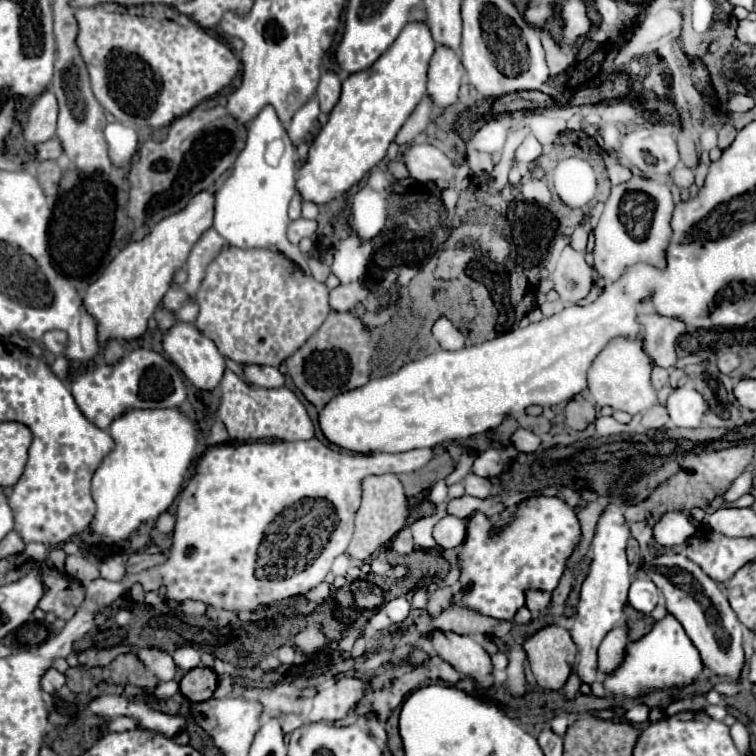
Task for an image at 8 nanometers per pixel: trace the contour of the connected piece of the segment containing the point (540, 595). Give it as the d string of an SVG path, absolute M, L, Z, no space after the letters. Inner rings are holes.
M527 590L527 598L525 598L525 606L537 614L541 610L545 610L549 606L551 594L549 592L539 592L539 590Z

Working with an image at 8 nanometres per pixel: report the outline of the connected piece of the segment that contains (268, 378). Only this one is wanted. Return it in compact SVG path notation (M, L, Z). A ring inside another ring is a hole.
M245 364L243 366L243 376L247 378L247 382L251 382L255 386L261 386L261 388L279 388L285 382L283 374L273 366Z

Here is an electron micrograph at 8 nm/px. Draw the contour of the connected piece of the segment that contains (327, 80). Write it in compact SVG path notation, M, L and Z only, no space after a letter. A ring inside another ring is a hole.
M321 72L319 86L317 86L317 100L321 104L321 110L327 114L335 106L341 94L341 80L335 72Z

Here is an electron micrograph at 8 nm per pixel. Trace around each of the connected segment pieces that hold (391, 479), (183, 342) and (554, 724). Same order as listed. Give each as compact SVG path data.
M395 474L367 476L361 486L363 486L363 500L355 514L355 534L347 552L355 560L369 560L369 556L375 550L379 550L405 526L409 512L407 512L407 498L403 494L403 486Z
M177 320L167 332L163 332L163 350L181 368L181 372L193 386L201 390L213 390L219 384L225 370L225 358L219 354L217 346L207 336L203 336L193 324Z
M565 712L559 713L551 722L549 722L549 726L553 728L553 732L555 734L559 734L559 736L563 736L565 734L565 730L567 730L567 724L570 724L568 714Z

